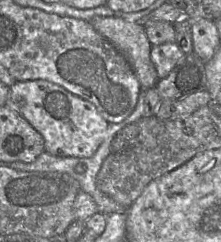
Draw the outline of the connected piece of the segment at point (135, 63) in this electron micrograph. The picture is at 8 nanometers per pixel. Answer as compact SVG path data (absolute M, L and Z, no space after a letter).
M101 16L94 17L89 22L126 57L140 82L141 89L148 90L156 86L159 77L150 58L152 44L146 36L143 24Z

